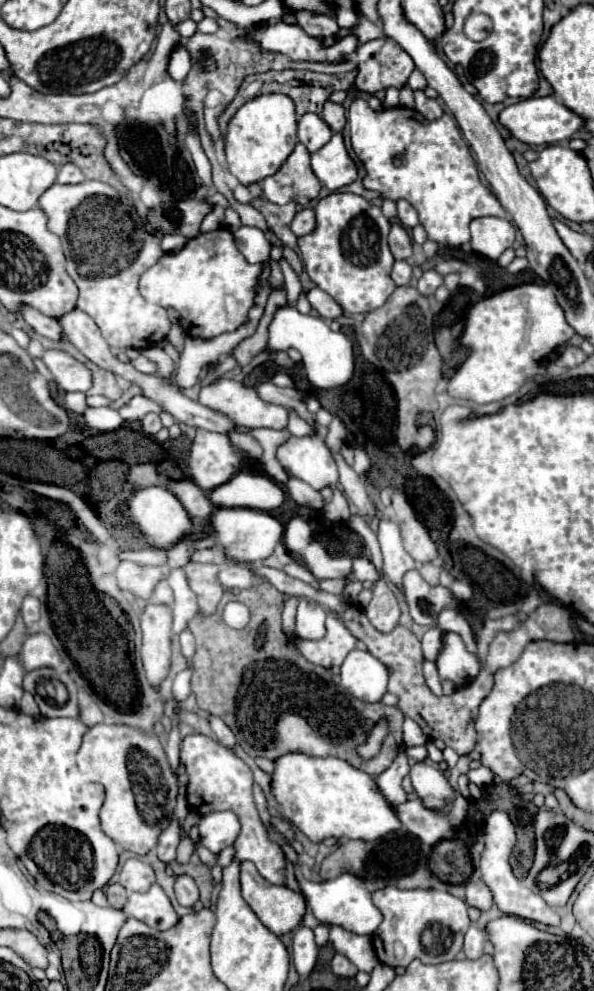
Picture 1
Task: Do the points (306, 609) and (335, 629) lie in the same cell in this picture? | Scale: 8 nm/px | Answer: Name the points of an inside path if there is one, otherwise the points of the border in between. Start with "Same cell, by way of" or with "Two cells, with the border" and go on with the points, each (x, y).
Two cells, with the border (296, 637), (305, 640), (322, 639), (326, 632), (325, 620), (327, 619), (328, 612)

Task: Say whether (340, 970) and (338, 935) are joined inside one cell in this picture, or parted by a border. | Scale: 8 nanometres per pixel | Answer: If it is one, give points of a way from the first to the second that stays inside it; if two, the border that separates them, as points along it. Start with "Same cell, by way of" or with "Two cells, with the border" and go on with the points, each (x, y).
Two cells, with the border (335, 952), (345, 955), (348, 959), (350, 959), (350, 961), (352, 961), (352, 963), (354, 963), (354, 965), (356, 965), (359, 971)

